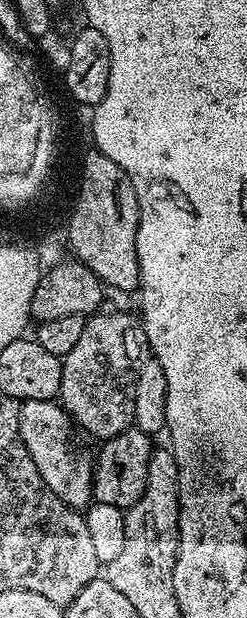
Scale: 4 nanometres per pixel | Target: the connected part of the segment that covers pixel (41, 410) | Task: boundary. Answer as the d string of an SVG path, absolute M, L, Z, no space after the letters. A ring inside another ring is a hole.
M27 400L16 407L17 431L19 432L31 460L35 460L35 468L39 468L39 476L63 500L74 508L85 508L94 501L93 471L95 462L81 450L73 447L73 438L69 435L71 419L65 407L56 401Z

